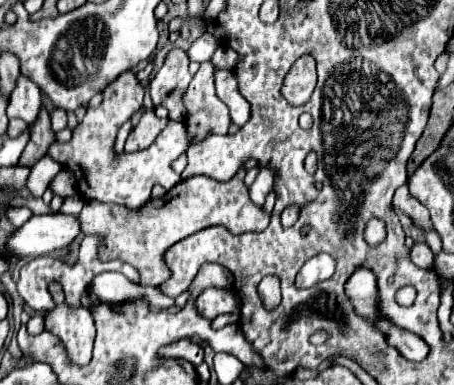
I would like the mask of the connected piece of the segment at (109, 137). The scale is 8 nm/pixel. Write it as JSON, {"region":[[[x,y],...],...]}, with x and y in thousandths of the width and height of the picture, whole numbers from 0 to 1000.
{"region":[[[282,184],[278,195],[264,195],[264,205],[251,210],[247,226],[229,231],[225,247],[229,247],[229,262],[220,268],[220,278],[198,283],[185,299],[185,309],[159,340],[159,361],[150,371],[110,377],[106,403],[150,439],[159,439],[167,423],[167,434],[176,439],[172,496],[189,517],[260,527],[260,532],[273,532],[286,543],[304,543],[330,522],[330,512],[335,512],[330,496],[344,475],[352,475],[361,491],[379,491],[388,475],[396,475],[396,455],[388,455],[374,439],[374,423],[388,408],[396,408],[414,382],[410,325],[379,314],[379,325],[366,330],[326,387],[260,408],[260,403],[251,403],[256,345],[300,288],[313,283],[317,221],[304,210],[295,184]]]}

